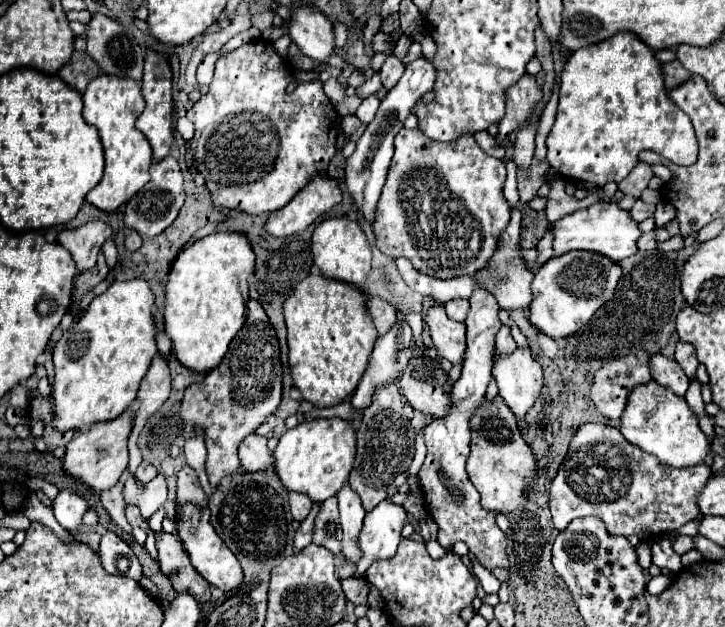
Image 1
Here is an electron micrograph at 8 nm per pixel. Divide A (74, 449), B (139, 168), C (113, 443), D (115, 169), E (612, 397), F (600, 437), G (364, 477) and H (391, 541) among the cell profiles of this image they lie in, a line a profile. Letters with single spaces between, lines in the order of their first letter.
A C
B D
E
F
G
H

